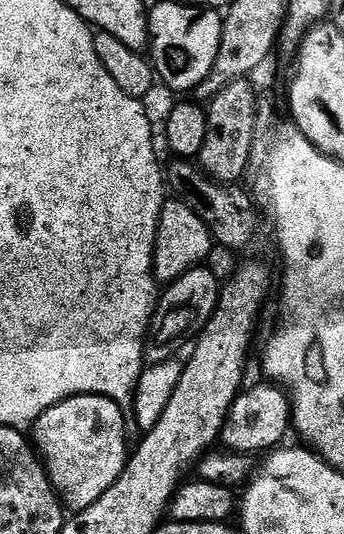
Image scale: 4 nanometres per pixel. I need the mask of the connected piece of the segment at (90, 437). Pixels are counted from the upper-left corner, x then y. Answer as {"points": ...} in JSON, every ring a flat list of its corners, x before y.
{"points":[[81,394,48,408,32,423,36,453,46,467,54,493,67,511,88,509,121,476,128,457,126,422,122,414,123,407,111,398]]}

